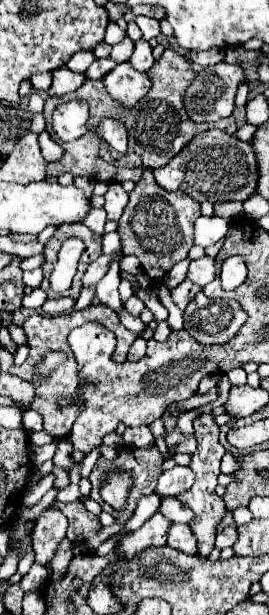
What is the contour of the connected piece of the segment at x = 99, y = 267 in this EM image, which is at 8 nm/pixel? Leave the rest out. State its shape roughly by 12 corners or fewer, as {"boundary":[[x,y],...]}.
{"boundary":[[107,255],[87,267],[83,287],[95,287],[109,269]]}

